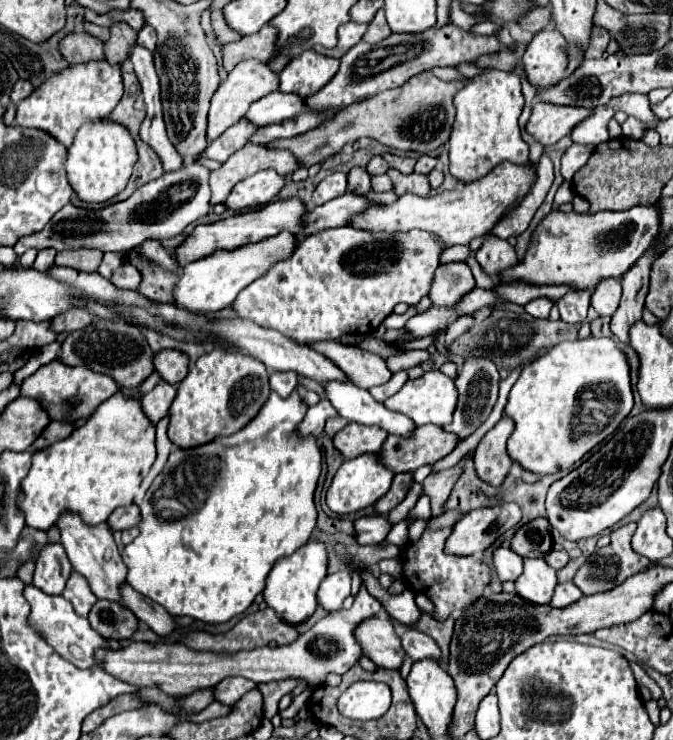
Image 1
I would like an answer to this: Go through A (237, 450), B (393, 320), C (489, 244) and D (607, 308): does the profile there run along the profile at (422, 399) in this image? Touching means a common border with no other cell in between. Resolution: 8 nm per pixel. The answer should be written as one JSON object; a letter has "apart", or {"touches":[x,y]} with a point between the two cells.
{"A":"apart","B":"apart","C":"apart","D":"apart"}

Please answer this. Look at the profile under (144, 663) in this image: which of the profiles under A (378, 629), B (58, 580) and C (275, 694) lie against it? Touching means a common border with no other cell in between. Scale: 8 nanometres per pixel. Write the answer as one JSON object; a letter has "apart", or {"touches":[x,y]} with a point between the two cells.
{"A":{"touches":[355,633]},"B":"apart","C":{"touches":[282,680]}}

